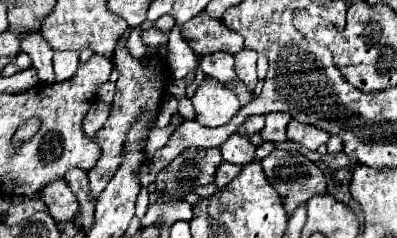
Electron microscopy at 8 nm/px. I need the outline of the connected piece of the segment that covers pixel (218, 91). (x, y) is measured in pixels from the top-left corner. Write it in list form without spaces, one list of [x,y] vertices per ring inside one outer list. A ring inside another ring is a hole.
[[[205,77],[199,83],[191,103],[195,109],[195,121],[205,127],[225,125],[241,109],[237,95],[213,77]]]

